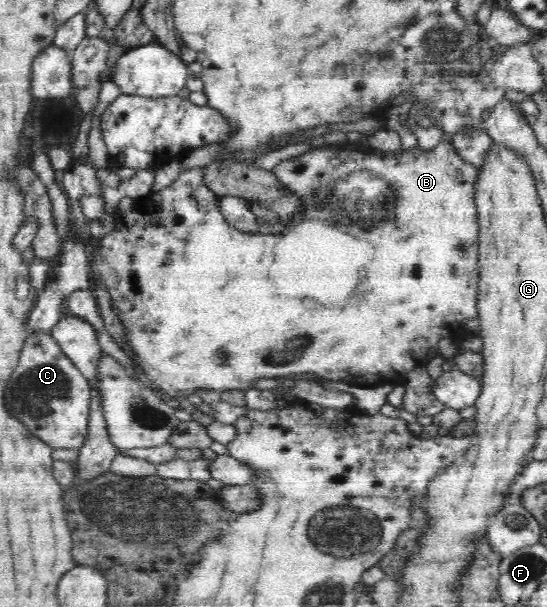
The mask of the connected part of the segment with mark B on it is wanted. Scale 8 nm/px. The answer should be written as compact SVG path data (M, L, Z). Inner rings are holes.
M439 141L435 147L426 150L416 145L413 149L381 151L375 153L367 147L350 147L349 142L339 143L336 148L312 148L308 152L283 160L271 169L281 186L289 194L295 195L299 206L284 231L271 231L271 234L239 231L227 223L223 214L217 213L216 199L200 183L200 172L183 172L173 185L152 196L155 200L152 211L132 211L121 214L115 225L116 229L101 239L99 253L91 261L93 282L102 282L108 288L112 302L118 304L118 311L123 313L123 324L128 333L131 348L135 351L136 363L144 369L138 375L152 389L157 386L168 395L195 398L196 389L241 390L247 392L249 386L259 378L286 378L301 373L314 373L325 381L350 387L383 387L383 383L394 387L407 379L407 374L417 368L425 368L431 349L439 345L441 339L451 339L461 351L460 343L477 337L467 328L467 321L480 321L478 310L479 293L479 244L477 210L474 202L475 177L477 167L463 159L457 148L449 141ZM293 339L301 341L293 347Z

